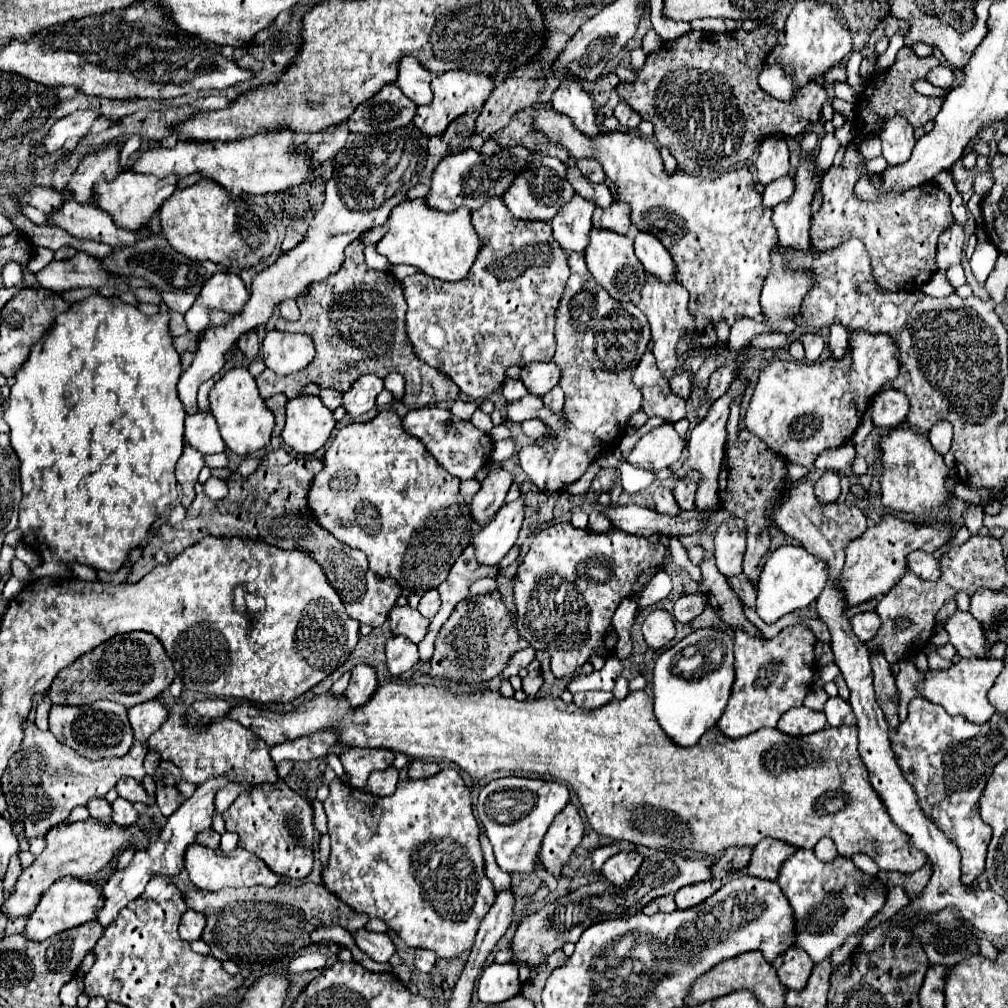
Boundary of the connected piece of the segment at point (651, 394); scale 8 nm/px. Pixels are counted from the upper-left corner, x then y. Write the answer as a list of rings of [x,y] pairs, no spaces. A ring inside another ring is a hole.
[[[646,351],[634,369],[632,375],[634,385],[642,393],[642,411],[648,417],[664,417],[668,423],[674,423],[682,417],[686,417],[686,401],[676,397],[668,385],[668,381],[662,377],[656,359],[650,351]]]

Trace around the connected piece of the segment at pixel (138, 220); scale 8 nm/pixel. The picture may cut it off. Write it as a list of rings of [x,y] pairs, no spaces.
[[[124,169],[116,179],[96,183],[94,193],[98,195],[98,207],[108,211],[120,227],[138,229],[146,225],[152,213],[156,213],[160,205],[178,189],[178,179],[180,177],[176,177],[176,173],[170,173],[170,177],[158,179],[156,175],[150,175],[150,173],[136,173],[132,169]]]

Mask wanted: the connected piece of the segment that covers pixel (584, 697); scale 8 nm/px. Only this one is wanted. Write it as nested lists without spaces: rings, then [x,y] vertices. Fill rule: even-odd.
[[[584,691],[584,693],[574,695],[574,703],[584,709],[598,709],[598,707],[610,703],[612,699],[614,699],[614,695],[606,693],[606,691]]]

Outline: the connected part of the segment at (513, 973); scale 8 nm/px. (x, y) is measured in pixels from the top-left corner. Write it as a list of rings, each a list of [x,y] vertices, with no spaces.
[[[512,963],[488,965],[482,977],[478,979],[476,993],[478,993],[478,999],[486,1005],[494,1005],[518,995],[520,993],[518,967]]]

